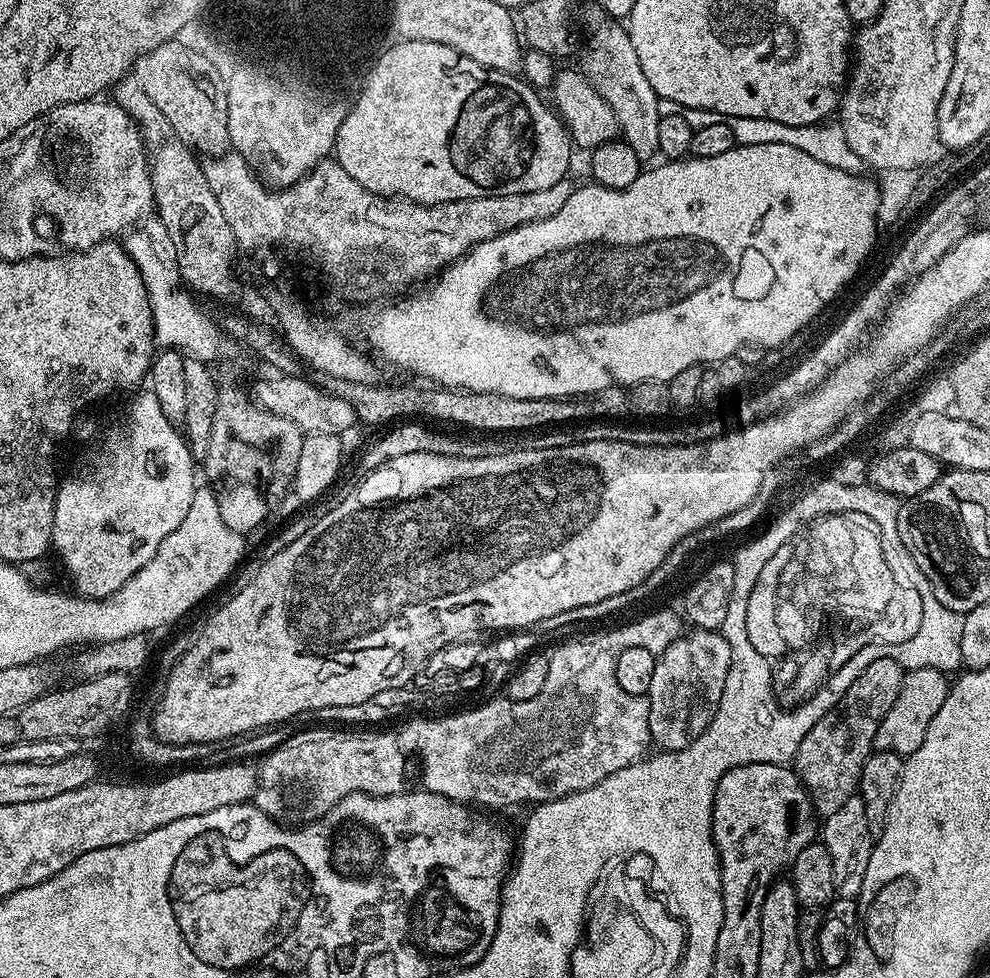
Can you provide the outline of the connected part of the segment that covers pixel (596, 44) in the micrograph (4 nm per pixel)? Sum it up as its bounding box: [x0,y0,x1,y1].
[579,6,662,162]

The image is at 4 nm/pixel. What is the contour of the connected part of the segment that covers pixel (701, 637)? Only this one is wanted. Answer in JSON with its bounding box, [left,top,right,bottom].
[646,628,732,752]

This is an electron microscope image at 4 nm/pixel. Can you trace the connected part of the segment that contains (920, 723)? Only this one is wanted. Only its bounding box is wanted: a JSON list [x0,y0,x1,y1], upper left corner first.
[875,668,950,758]

